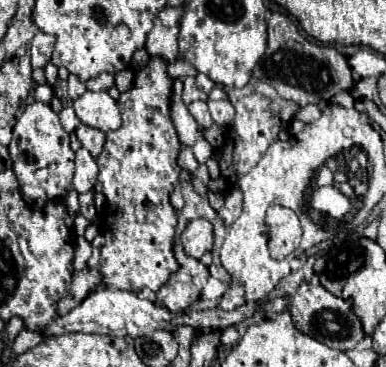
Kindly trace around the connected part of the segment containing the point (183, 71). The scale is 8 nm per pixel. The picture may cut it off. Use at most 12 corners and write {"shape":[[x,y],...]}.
{"shape":[[177,58],[167,66],[171,78],[195,76],[187,60]]}

